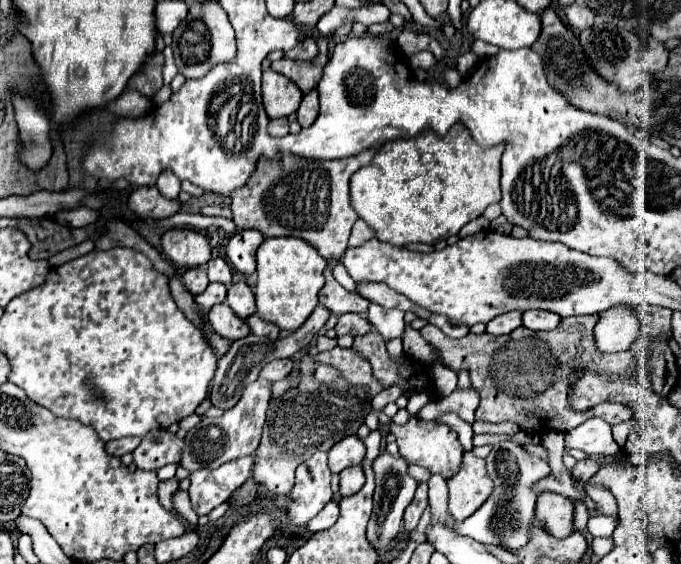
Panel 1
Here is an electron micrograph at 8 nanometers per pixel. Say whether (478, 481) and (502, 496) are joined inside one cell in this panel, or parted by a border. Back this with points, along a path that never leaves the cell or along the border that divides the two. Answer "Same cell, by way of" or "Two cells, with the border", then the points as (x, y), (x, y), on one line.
Two cells, with the border (465, 520), (474, 515), (475, 511), (478, 511), (479, 507), (486, 503), (489, 495), (494, 491), (492, 479), (486, 470), (486, 459)

